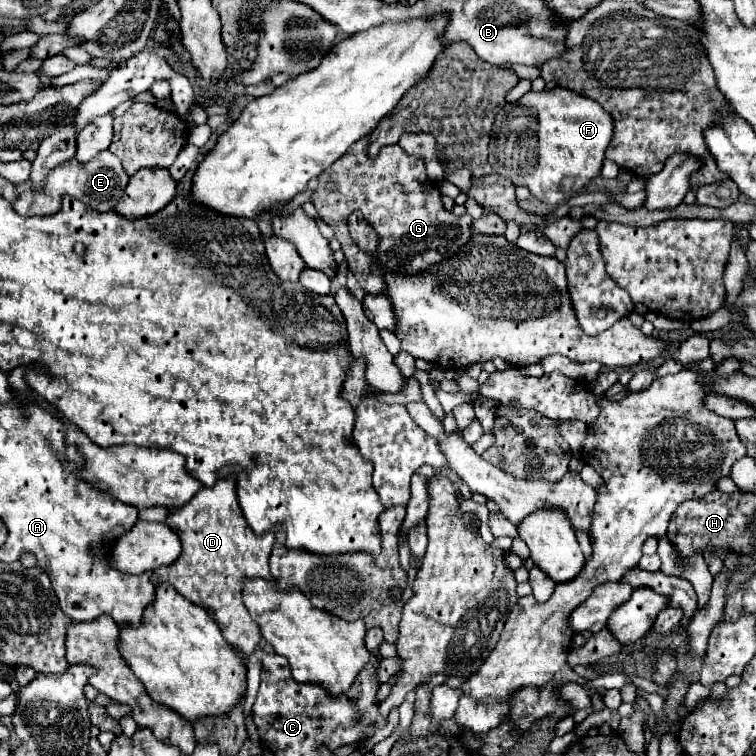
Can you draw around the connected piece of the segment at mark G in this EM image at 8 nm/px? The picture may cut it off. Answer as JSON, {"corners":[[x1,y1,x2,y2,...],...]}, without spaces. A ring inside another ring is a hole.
{"corners":[[362,138,362,142,350,146,350,154,346,154,342,162,334,162,334,166,326,170,326,174,318,176,318,186,312,194,312,202,320,218,334,230,336,238,340,240,348,268,356,276,364,292,384,294,386,284,382,282,378,264,384,264,390,270,398,272,426,270,426,266,432,266,442,258,450,258,450,254,456,254,458,248,470,240,472,218,468,214,454,216,442,206,440,190,428,178,422,158,406,154,398,144,380,148,378,156,372,158,368,156,368,142,370,138],[328,182,336,182,338,190,330,190,326,186],[354,210,360,210,364,214,364,218,374,226,380,238,376,258,362,254,348,234,346,220]]}

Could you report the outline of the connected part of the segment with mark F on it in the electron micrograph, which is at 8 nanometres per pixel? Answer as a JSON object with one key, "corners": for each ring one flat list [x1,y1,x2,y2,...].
{"corners":[[560,86,542,92,532,90,524,94,520,100,506,104,498,112,490,136,488,162,494,168,494,172,502,174,504,178,510,178,516,186,528,186,538,200,558,206,568,202,574,194,582,192,582,188,600,172,612,132,612,116,596,100]]}

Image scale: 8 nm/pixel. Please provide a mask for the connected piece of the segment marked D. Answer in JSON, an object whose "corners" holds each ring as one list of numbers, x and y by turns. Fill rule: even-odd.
{"corners":[[234,478,218,480,212,488,202,486,202,490,198,490,198,494,182,506,182,510,174,510,174,514,168,516,166,524,178,532,184,550,182,558,178,558,174,566,162,566,158,574,152,574,154,580,174,586,178,594,188,598,192,604,208,610,220,626,224,638,250,658,250,654,254,654,254,650,262,644,262,634,242,602,242,590,244,580,248,578,272,578,268,558,274,546,274,532,258,536,248,526,238,506]]}

